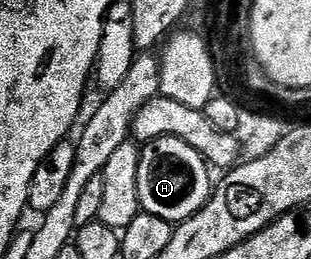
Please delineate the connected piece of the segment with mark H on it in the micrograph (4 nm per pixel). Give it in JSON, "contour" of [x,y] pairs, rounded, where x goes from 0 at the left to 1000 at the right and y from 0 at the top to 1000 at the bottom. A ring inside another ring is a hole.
{"contour":[[[514,529],[463,548],[450,583],[441,749],[463,819],[579,861],[614,846],[614,830],[662,792],[691,726],[691,699],[672,687],[675,641],[646,591],[627,583],[627,568],[601,568],[588,537]]]}

